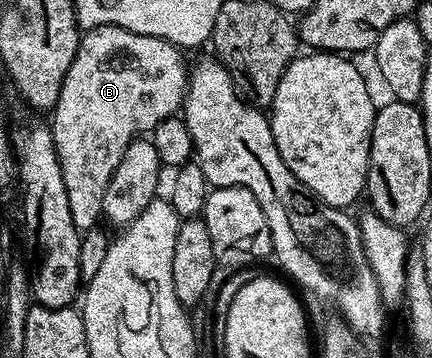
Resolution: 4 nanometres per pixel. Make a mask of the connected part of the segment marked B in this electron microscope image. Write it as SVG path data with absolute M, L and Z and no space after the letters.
M109 23L89 27L80 36L78 53L62 81L56 106L50 112L54 149L66 181L70 217L83 233L102 219L102 197L122 153L132 140L152 133L163 120L184 106L189 68L181 48L158 37L146 37Z

